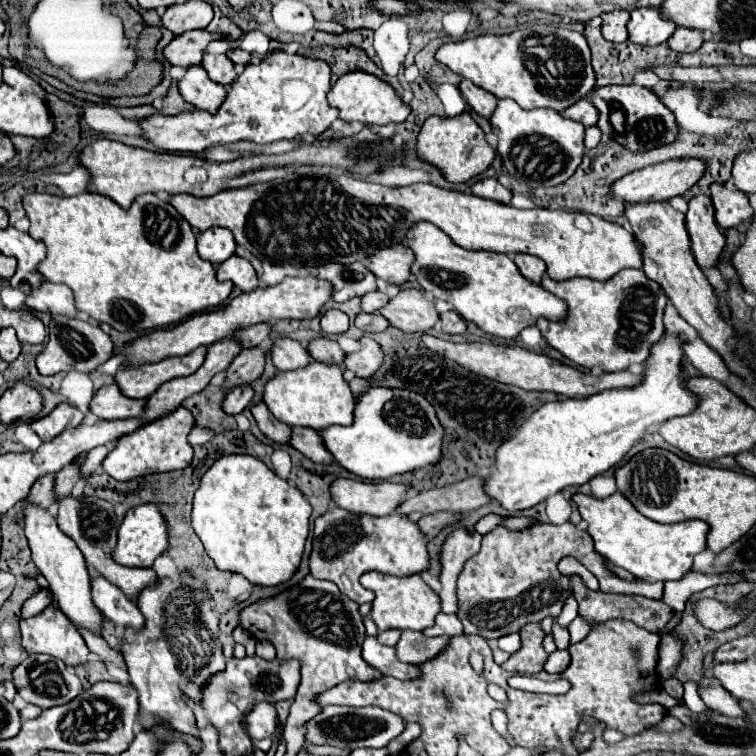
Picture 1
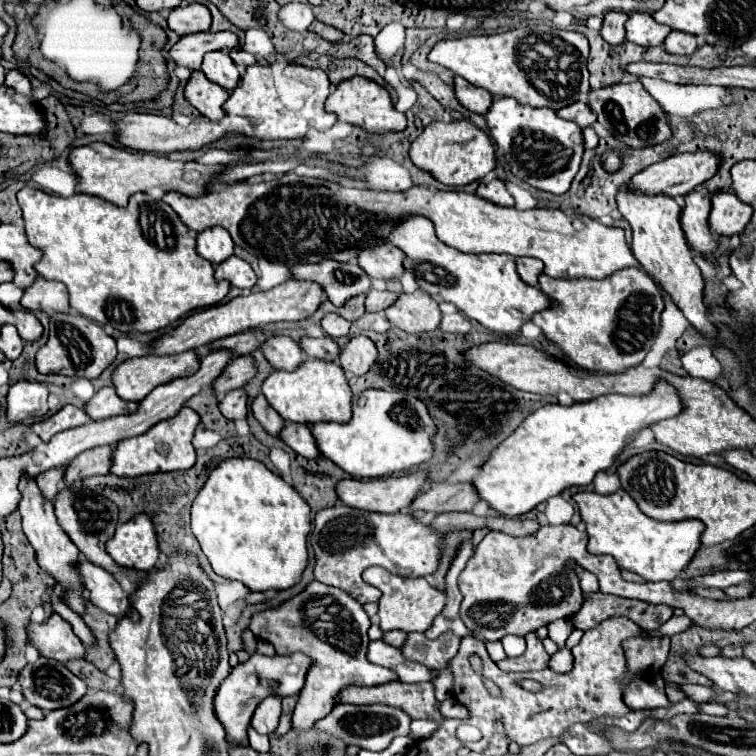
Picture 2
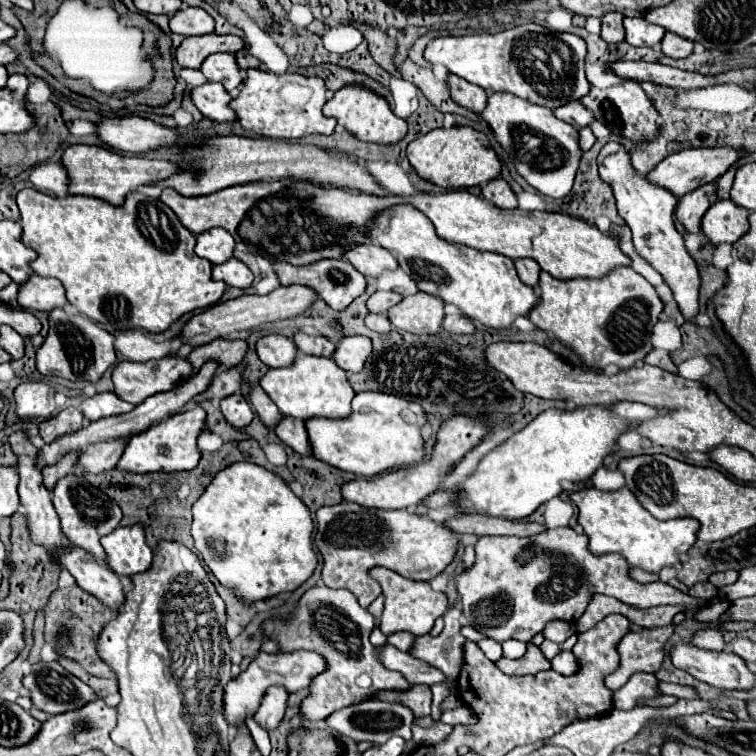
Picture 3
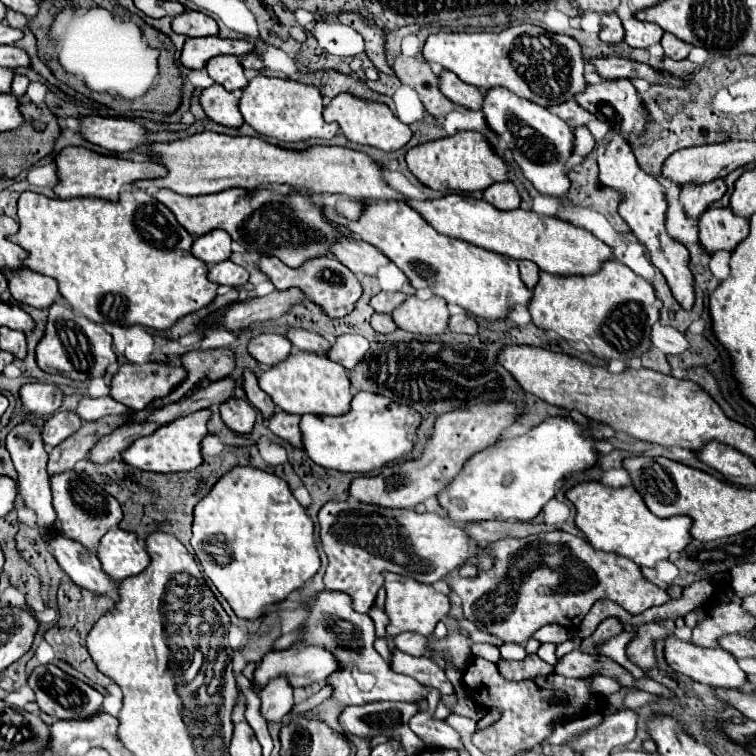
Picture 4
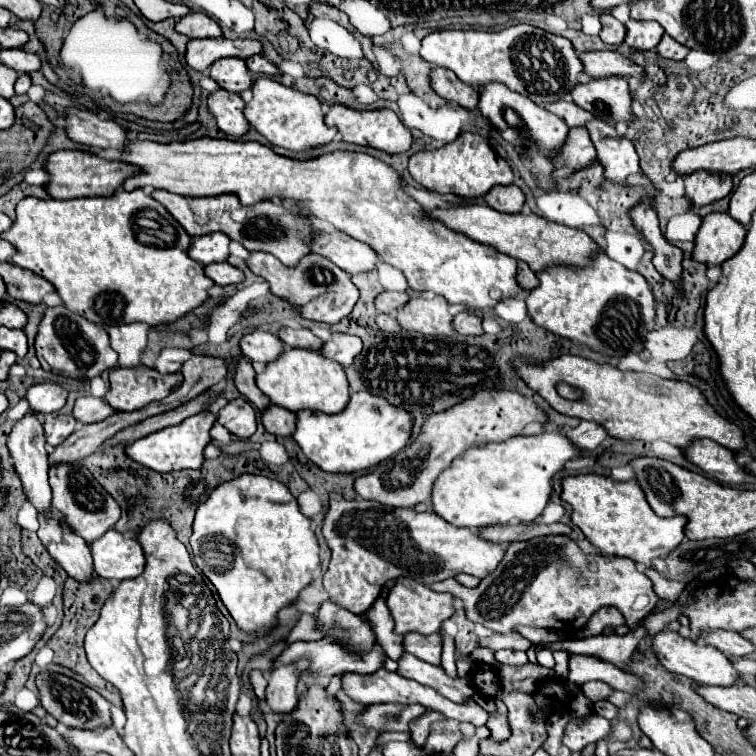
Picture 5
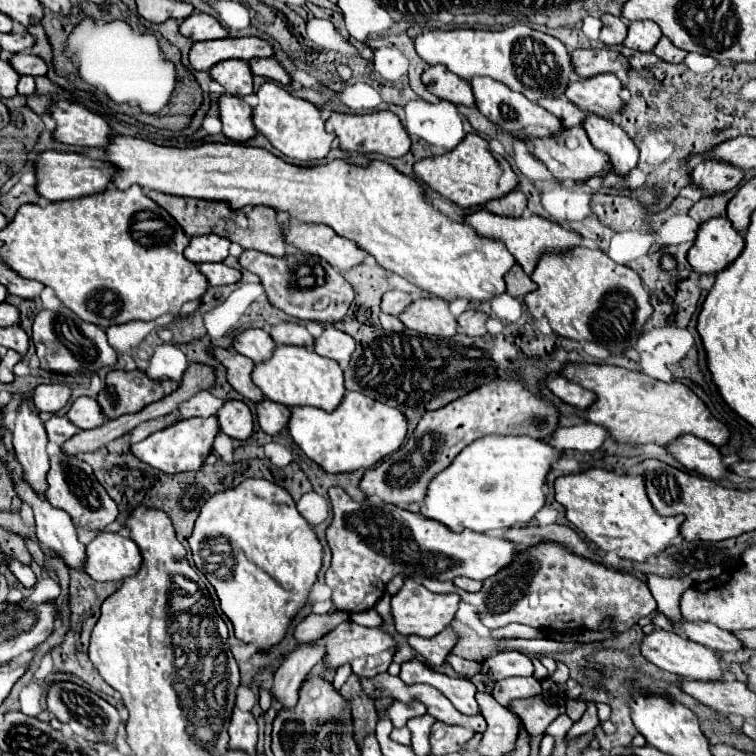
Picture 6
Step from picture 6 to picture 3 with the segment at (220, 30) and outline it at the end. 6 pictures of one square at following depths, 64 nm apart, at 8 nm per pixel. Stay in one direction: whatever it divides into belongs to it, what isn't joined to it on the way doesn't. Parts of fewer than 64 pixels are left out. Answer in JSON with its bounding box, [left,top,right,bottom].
[170,6,214,36]

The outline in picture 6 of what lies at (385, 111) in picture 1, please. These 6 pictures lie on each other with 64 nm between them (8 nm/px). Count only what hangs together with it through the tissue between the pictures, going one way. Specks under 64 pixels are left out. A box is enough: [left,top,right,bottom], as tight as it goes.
[326,112,410,158]

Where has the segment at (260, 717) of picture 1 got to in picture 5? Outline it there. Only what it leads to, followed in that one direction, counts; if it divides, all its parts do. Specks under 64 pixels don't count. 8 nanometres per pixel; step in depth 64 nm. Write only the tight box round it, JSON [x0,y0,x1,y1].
[266,658,310,714]

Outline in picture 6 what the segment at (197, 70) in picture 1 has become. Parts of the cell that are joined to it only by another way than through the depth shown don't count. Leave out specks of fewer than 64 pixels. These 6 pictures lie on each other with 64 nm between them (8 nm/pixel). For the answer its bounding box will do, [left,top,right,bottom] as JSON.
[220,96,258,142]

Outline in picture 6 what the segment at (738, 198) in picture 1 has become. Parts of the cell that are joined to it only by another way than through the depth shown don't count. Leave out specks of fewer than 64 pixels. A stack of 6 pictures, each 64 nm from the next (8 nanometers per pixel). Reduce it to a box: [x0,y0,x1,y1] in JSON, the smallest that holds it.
[688,218,744,274]

